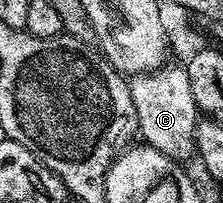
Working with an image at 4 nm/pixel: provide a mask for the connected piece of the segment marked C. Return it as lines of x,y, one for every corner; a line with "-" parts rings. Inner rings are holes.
161,65
131,80
132,100
136,110
138,135
147,146
158,149
166,157
184,161
196,150
198,112
194,93
190,93
190,77
183,66

